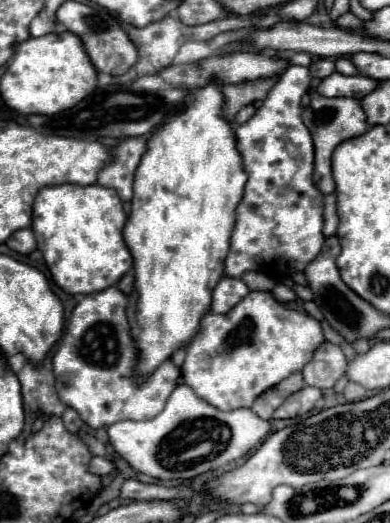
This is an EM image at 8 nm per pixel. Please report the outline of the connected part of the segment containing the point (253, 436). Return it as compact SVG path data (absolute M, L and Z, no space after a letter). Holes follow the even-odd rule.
M181 384L171 392L167 404L159 416L155 416L151 420L141 420L141 422L121 420L107 428L107 434L109 434L109 440L115 448L115 452L121 454L137 472L143 472L143 474L159 478L159 480L189 480L199 474L223 470L227 464L245 456L251 448L259 446L269 436L269 432L271 432L269 422L259 418L257 414L253 414L249 408L237 408L237 410L227 410L227 412L217 410L215 406L209 406L209 402L197 398L197 394L193 394L193 390L187 384ZM207 440L213 442L213 450L205 456L197 456L195 448Z

